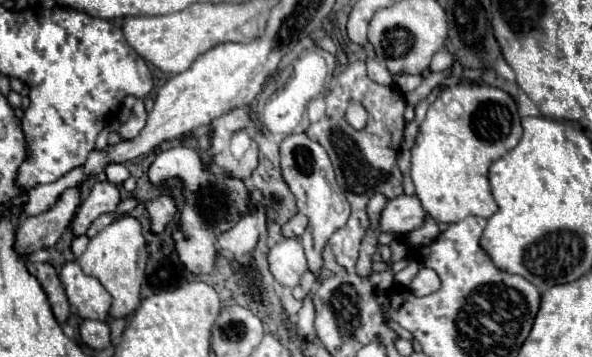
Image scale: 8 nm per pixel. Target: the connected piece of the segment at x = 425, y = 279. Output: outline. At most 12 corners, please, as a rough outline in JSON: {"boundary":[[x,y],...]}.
{"boundary":[[427,267],[409,283],[415,297],[425,297],[441,287],[437,273]]}

